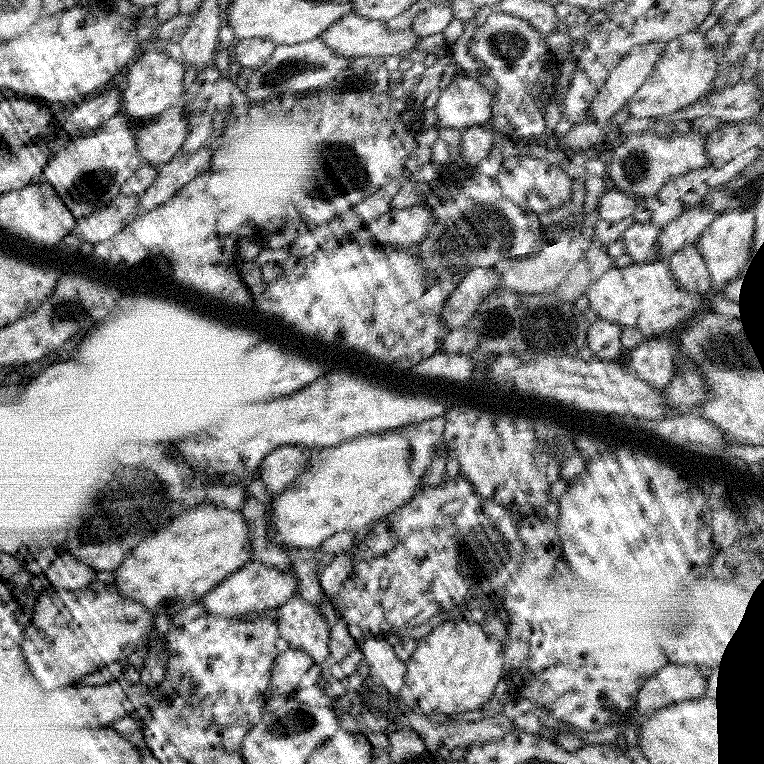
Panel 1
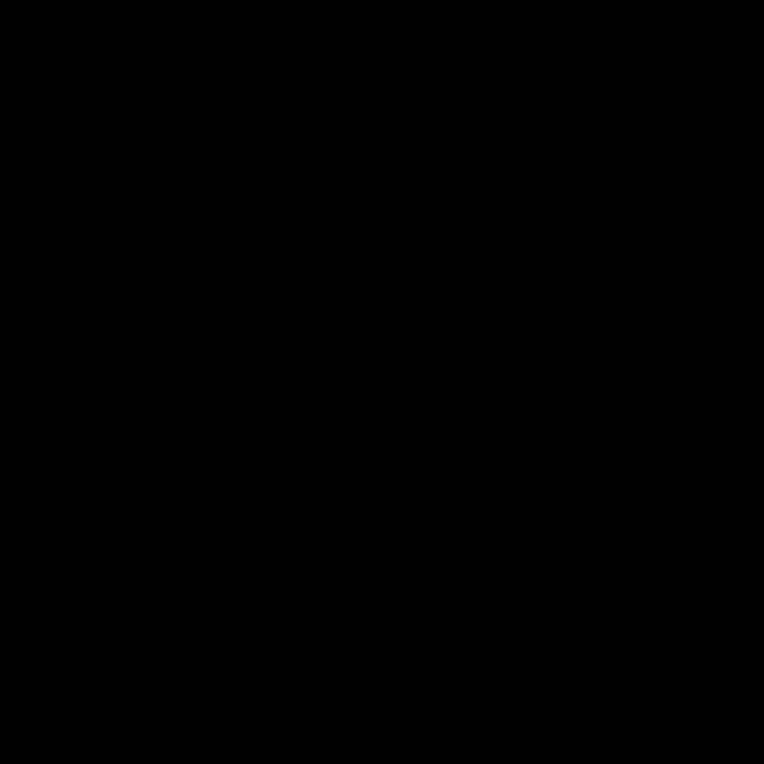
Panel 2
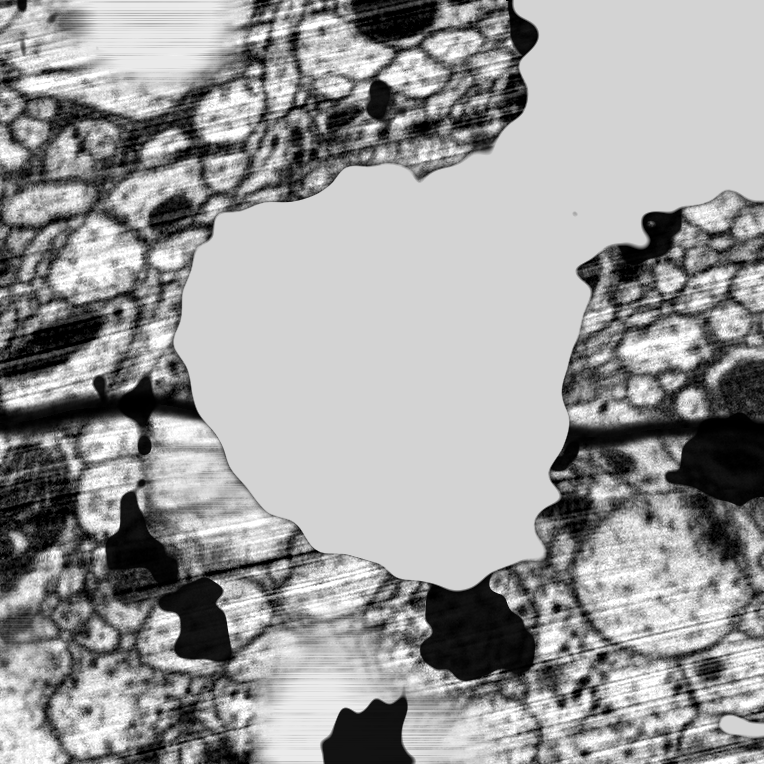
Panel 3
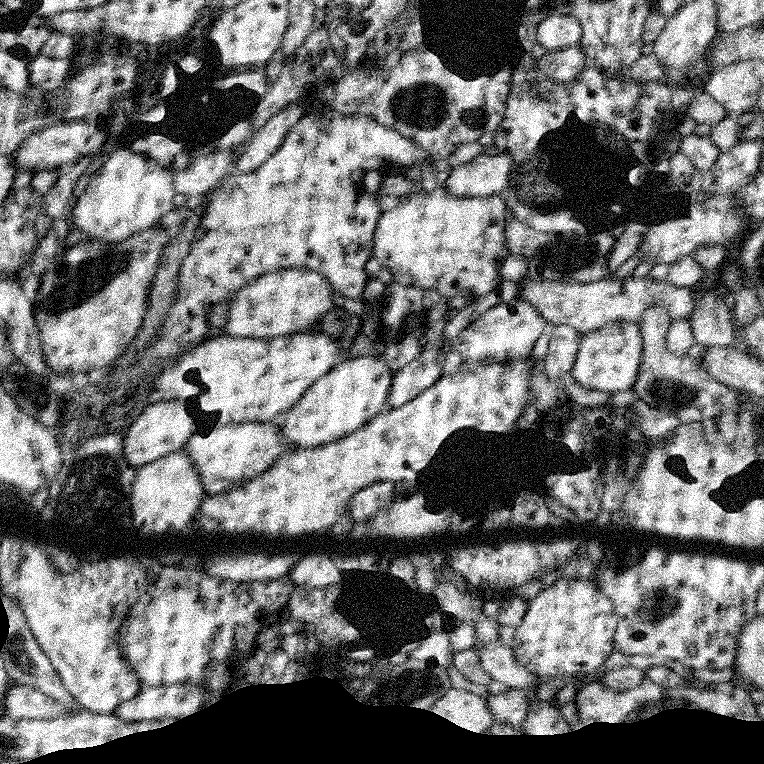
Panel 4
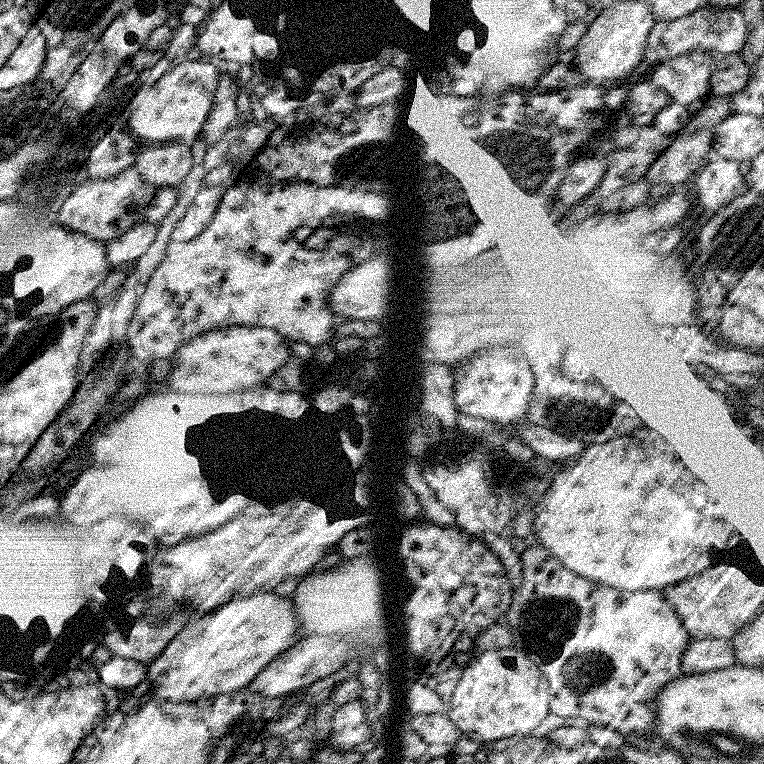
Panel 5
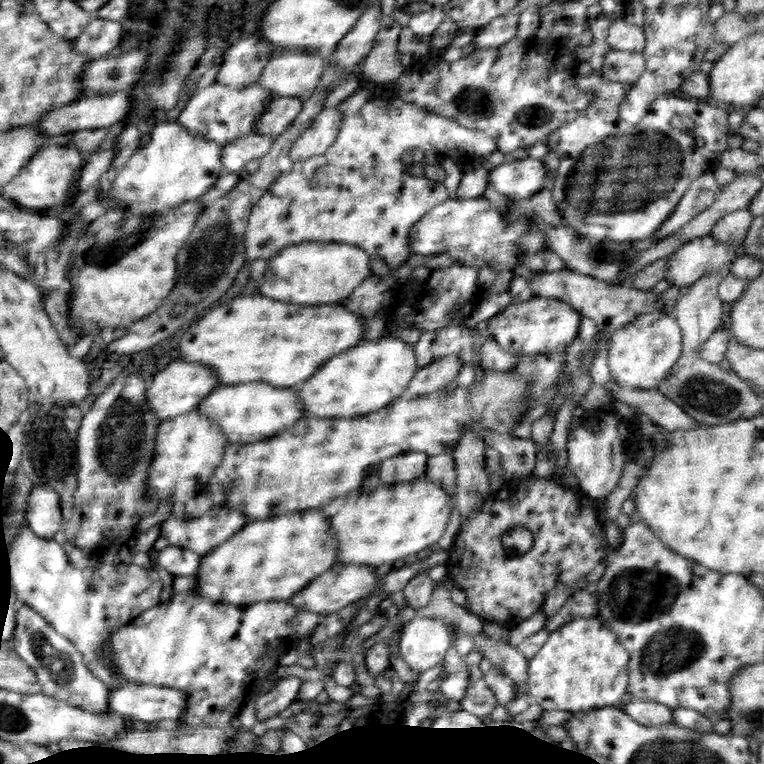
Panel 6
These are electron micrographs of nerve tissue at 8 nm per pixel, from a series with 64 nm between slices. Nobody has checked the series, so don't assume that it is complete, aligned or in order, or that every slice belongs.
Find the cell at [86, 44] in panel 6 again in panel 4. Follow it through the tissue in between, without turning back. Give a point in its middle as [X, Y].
[47, 74]

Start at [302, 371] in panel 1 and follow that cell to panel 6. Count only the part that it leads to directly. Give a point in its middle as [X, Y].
[369, 377]

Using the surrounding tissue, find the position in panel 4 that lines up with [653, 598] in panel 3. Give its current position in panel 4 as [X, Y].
[718, 524]

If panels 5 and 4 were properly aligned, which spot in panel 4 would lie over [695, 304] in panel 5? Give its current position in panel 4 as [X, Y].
[730, 323]

